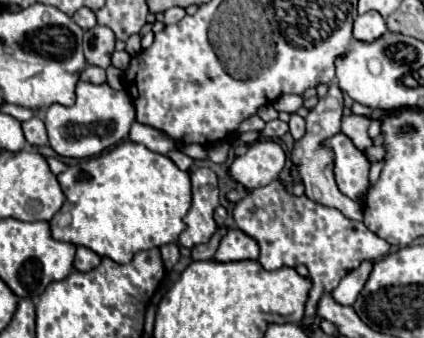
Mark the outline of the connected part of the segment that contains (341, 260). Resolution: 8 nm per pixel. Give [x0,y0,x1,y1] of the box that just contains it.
[232,179,390,318]

